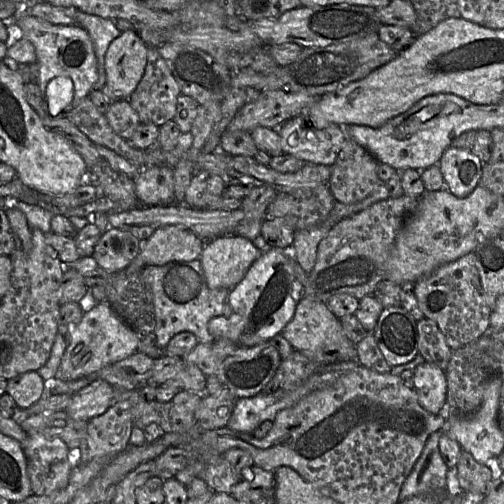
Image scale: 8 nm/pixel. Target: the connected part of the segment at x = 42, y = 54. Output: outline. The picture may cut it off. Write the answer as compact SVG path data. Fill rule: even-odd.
M31 15L23 16L16 23L36 51L39 64L37 85L45 112L53 118L67 118L67 114L90 95L98 78L96 55L88 32L78 24L53 25Z

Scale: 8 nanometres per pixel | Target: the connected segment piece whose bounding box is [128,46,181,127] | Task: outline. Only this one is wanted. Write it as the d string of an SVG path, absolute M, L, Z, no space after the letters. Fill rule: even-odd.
M149 46L141 80L128 101L141 123L158 127L173 120L181 88L157 47Z

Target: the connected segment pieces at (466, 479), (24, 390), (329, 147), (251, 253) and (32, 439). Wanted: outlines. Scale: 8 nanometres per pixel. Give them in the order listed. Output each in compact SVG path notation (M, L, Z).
M462 450L457 466L450 469L459 481L459 489L463 492L484 493L493 480L490 465L482 464L467 451Z
M37 371L26 372L7 380L7 393L20 409L30 408L45 392L45 380Z
M304 115L294 116L283 122L277 132L285 154L305 163L334 165L345 140L344 127L330 125L323 129L311 126Z
M228 234L205 241L201 263L210 288L230 290L262 254L251 240Z
M41 433L28 434L23 449L27 458L27 471L33 495L49 495L68 485L73 466L68 457L70 449L60 438Z

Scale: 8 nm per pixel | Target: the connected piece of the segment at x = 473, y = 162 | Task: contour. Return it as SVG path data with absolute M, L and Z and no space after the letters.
M453 145L443 152L438 162L446 189L458 198L469 196L479 185L483 164L471 150Z

